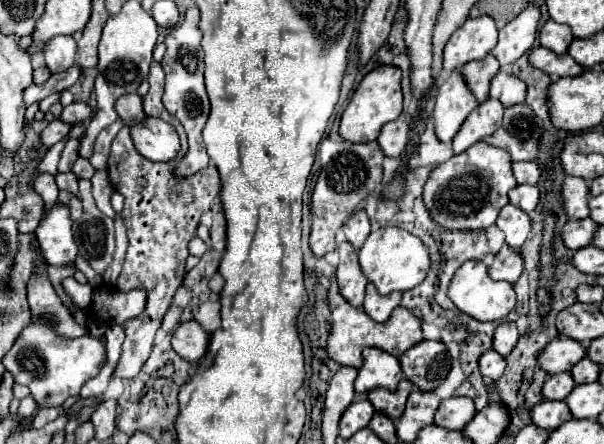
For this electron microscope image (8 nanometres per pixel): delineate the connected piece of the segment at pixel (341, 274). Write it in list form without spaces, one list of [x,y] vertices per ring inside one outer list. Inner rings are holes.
[[[342,242],[338,246],[338,252],[340,252],[340,264],[336,270],[336,280],[340,294],[350,306],[360,308],[364,302],[364,290],[368,280],[358,266],[358,254],[350,242]]]

